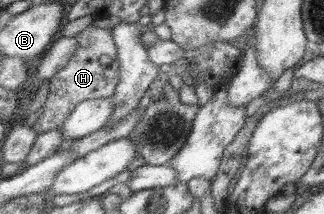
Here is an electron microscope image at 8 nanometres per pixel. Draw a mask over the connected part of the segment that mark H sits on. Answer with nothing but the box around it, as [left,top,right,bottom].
[31,25,119,134]

